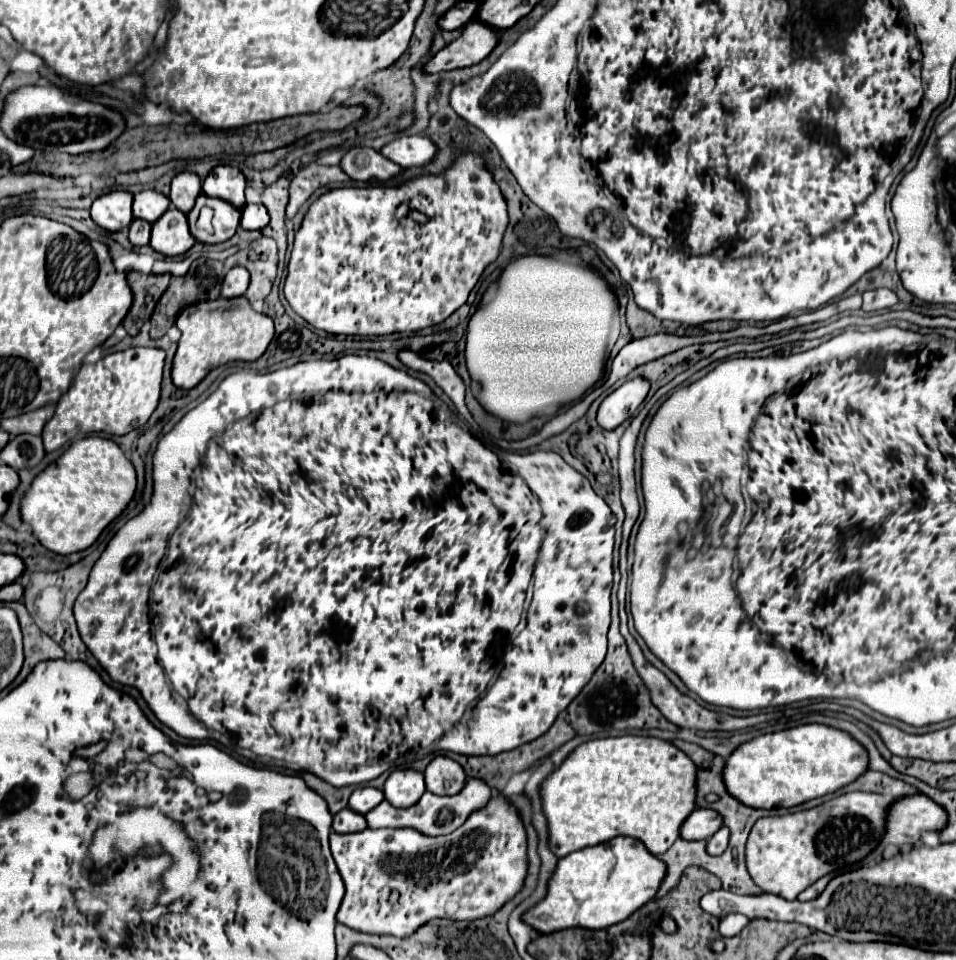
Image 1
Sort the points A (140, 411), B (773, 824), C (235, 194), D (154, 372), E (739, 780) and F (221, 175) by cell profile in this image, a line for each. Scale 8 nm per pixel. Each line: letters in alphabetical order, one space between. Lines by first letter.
A D
B
C F
E

